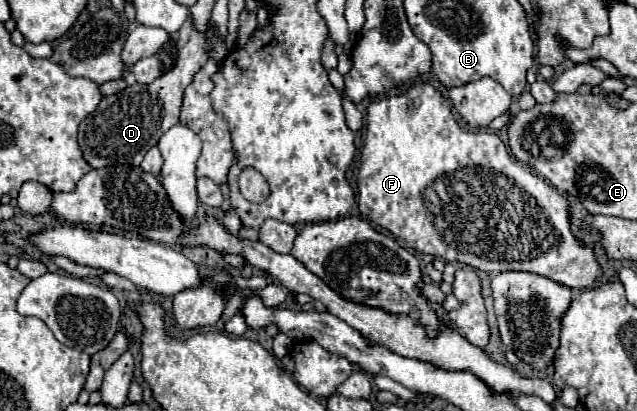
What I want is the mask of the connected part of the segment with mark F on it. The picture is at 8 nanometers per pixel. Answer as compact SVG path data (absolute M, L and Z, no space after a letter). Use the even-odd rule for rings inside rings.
M418 84L404 96L388 96L368 106L366 142L360 160L360 214L422 254L494 274L506 270L532 272L568 288L588 288L602 272L594 252L572 238L566 198L528 166L518 164L496 134L474 134L460 128L448 102L430 84Z

